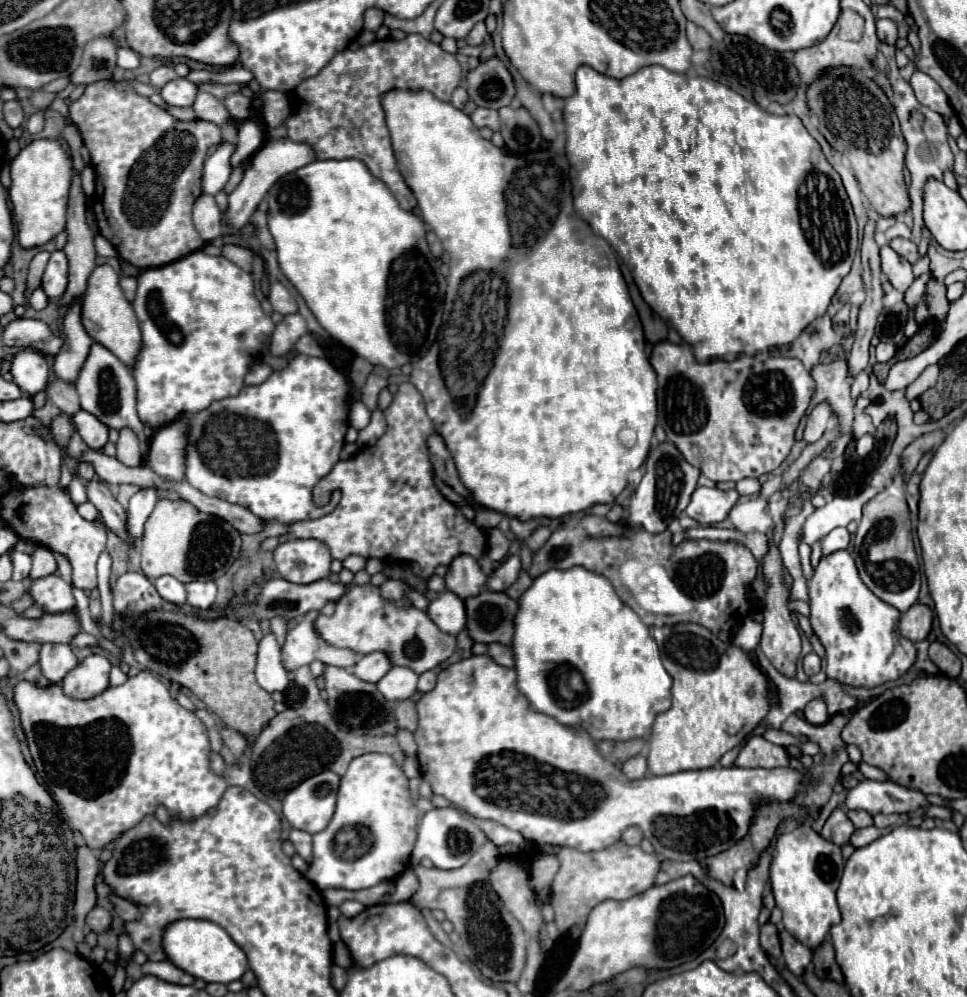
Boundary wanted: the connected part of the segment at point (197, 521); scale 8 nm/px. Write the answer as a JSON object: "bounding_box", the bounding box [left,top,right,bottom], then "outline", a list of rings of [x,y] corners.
{"bounding_box":[140,499,240,583],"outline":[[[160,499],[144,525],[140,539],[142,571],[148,579],[172,575],[182,583],[214,581],[222,577],[240,555],[240,533],[224,519],[198,511],[184,499]]]}

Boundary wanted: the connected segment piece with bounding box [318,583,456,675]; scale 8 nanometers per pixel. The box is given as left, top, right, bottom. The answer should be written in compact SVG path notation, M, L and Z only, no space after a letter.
M352 585L348 593L338 601L334 615L318 617L318 631L322 639L338 649L350 649L360 655L382 651L392 665L408 667L414 673L424 673L446 661L456 647L456 637L442 633L432 619L414 605L398 607L380 595L380 587Z

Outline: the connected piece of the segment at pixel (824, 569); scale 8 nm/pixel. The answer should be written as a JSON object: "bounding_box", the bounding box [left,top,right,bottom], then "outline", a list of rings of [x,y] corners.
{"bounding_box":[808,551,916,687],"outline":[[[834,551],[830,555],[824,555],[814,569],[812,579],[808,581],[808,593],[810,593],[810,623],[820,639],[820,643],[826,649],[826,675],[828,679],[836,679],[850,687],[876,687],[890,679],[900,679],[906,675],[914,661],[916,661],[916,649],[910,639],[904,639],[898,631],[898,619],[900,611],[892,605],[878,599],[860,579],[854,557],[848,551]]]}

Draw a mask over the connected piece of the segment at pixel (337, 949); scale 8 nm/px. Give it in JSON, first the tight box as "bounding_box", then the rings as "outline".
{"bounding_box":[332,941,352,969],"outline":[[[342,941],[334,943],[332,957],[334,957],[334,963],[336,963],[336,965],[340,965],[340,967],[344,967],[344,969],[352,967],[352,959],[350,959],[350,955],[348,955],[348,949],[346,949],[346,945],[344,945]]]}

